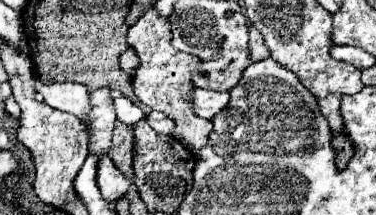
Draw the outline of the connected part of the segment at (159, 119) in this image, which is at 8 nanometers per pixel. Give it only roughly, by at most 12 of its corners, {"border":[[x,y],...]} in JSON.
{"border":[[152,110],[146,120],[156,132],[170,135],[175,123]]}

